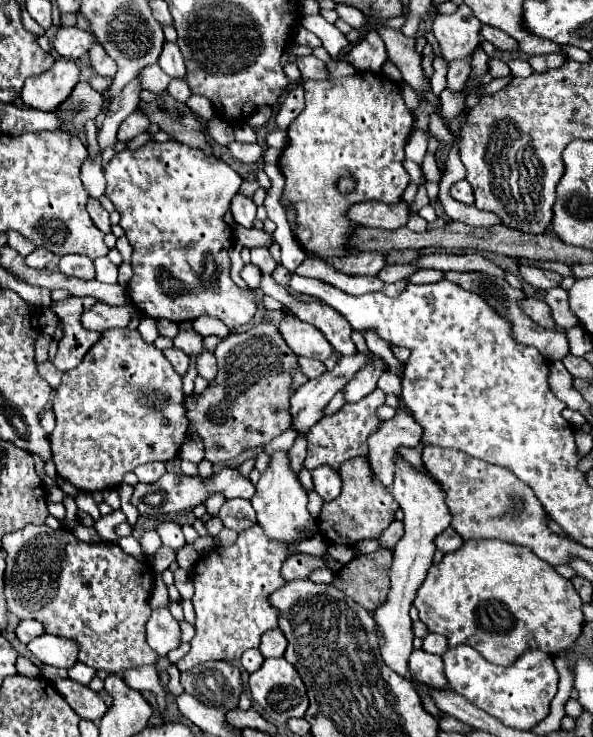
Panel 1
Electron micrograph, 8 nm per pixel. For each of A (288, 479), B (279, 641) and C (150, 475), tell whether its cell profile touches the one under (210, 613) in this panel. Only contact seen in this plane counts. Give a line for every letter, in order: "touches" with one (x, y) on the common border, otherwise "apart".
A: touches (271, 540)
B: touches (263, 633)
C: apart

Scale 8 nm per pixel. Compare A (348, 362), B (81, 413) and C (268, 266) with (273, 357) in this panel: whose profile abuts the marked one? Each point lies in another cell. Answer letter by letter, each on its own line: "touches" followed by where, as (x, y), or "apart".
A: touches (291, 398)
B: touches (185, 415)
C: apart

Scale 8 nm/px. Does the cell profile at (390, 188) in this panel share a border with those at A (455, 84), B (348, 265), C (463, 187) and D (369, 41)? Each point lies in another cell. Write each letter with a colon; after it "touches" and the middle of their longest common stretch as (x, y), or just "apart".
A: apart
B: touches (343, 256)
C: apart
D: touches (369, 72)

